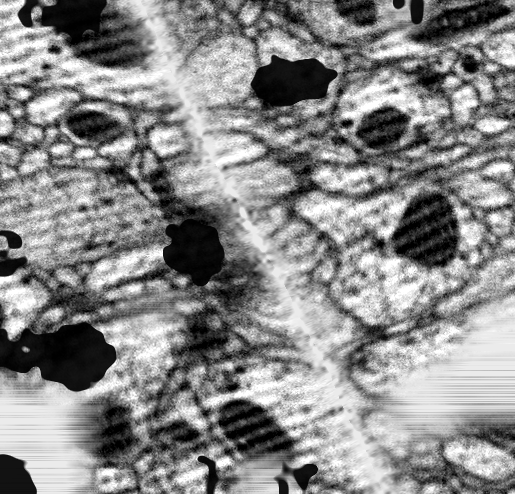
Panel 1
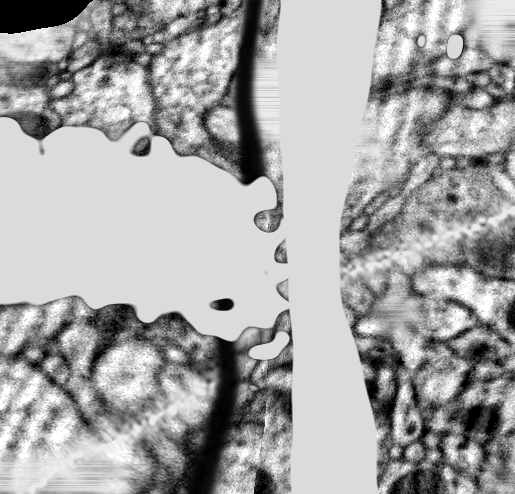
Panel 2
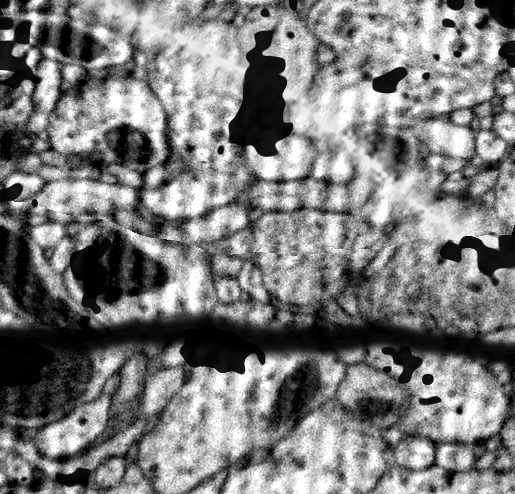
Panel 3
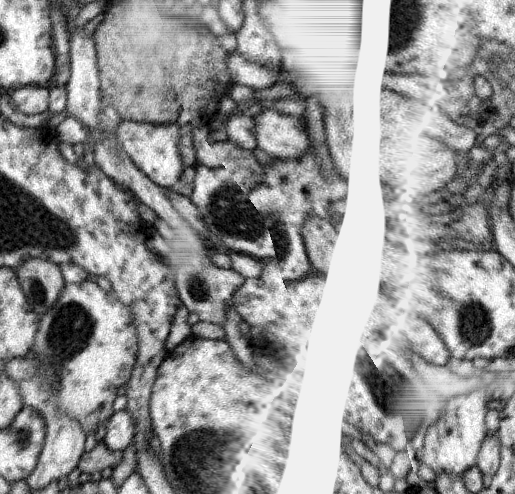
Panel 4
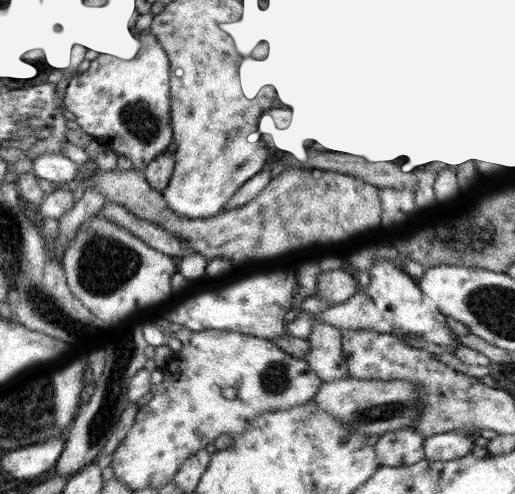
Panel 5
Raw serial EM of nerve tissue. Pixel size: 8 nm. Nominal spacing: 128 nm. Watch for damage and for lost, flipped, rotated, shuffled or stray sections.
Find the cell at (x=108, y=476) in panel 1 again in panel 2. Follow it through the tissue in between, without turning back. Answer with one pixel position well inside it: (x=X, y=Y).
(x=406, y=424)

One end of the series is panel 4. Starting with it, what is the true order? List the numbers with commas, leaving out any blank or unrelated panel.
4, 1, 3, 5, 2

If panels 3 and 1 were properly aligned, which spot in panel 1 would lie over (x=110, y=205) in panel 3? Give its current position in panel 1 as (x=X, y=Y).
(x=405, y=188)

